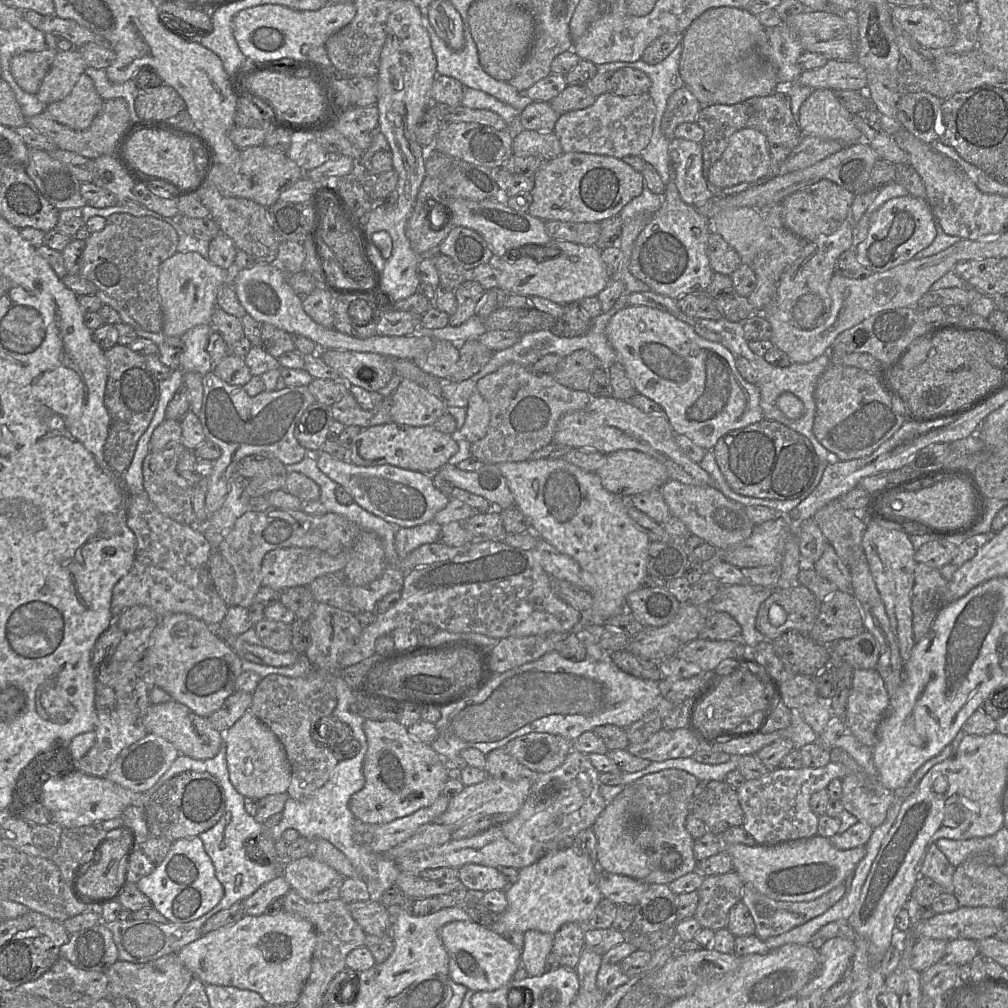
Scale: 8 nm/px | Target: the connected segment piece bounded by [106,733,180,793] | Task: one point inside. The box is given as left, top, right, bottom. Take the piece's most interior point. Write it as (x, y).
(138, 767)

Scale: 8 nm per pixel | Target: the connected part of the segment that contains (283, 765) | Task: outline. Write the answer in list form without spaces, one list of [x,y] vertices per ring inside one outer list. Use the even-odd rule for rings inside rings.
[[[250,710],[224,733],[229,778],[244,797],[261,799],[286,793],[291,782],[291,767],[285,749],[276,735]]]

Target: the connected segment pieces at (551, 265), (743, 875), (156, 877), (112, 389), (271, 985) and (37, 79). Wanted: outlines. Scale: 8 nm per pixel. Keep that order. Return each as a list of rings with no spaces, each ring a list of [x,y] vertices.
[[[551,240],[543,249],[558,249],[557,257],[544,260],[521,256],[506,261],[495,258],[494,267],[498,270],[498,287],[507,295],[539,296],[555,303],[567,305],[597,296],[610,282],[601,251],[595,246],[585,246],[568,241]]]
[[[819,835],[774,845],[723,845],[722,851],[725,851],[731,857],[733,870],[739,875],[743,883],[752,885],[760,893],[774,900],[794,902],[814,900],[843,883],[866,855],[865,846],[840,850],[831,844],[829,838]]]
[[[199,836],[174,841],[163,861],[136,885],[151,900],[152,906],[172,923],[187,923],[200,918],[224,896],[224,888]]]
[[[115,344],[105,350],[108,378],[104,404],[110,416],[108,437],[104,444],[104,460],[117,474],[129,467],[137,442],[149,426],[159,401],[159,381],[148,370],[145,357],[126,345]]]
[[[282,910],[275,915],[245,915],[237,922],[202,935],[178,953],[180,962],[204,984],[257,992],[268,1005],[297,1002],[311,971],[314,926]]]
[[[45,49],[40,52],[27,51],[14,55],[10,60],[10,71],[19,87],[35,95],[58,51]]]

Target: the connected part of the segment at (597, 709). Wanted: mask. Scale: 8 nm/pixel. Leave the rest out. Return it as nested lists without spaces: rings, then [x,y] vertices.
[[[552,651],[536,661],[489,676],[465,698],[441,708],[441,717],[434,724],[438,735],[431,747],[442,758],[458,756],[467,748],[476,748],[486,756],[528,733],[559,735],[573,742],[582,733],[592,731],[597,726],[610,724],[626,729],[649,711],[657,711],[663,718],[674,708],[675,705],[661,695],[658,681],[636,678],[623,672],[608,659],[608,654],[605,660],[600,661],[588,655],[582,661],[571,661]]]

